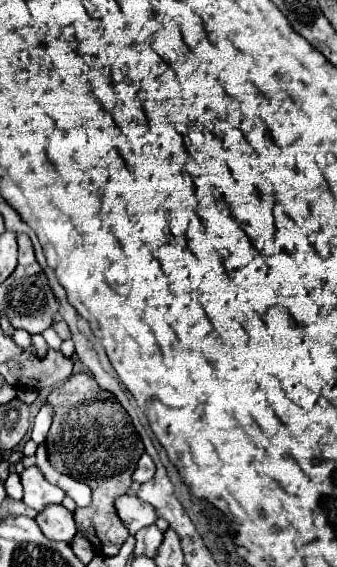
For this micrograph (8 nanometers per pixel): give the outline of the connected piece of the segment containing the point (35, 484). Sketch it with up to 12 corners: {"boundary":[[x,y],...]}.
{"boundary":[[37,465],[25,467],[21,483],[27,507],[41,511],[67,495]]}

